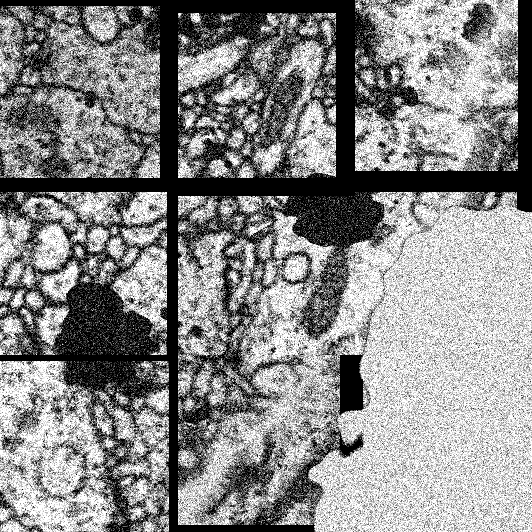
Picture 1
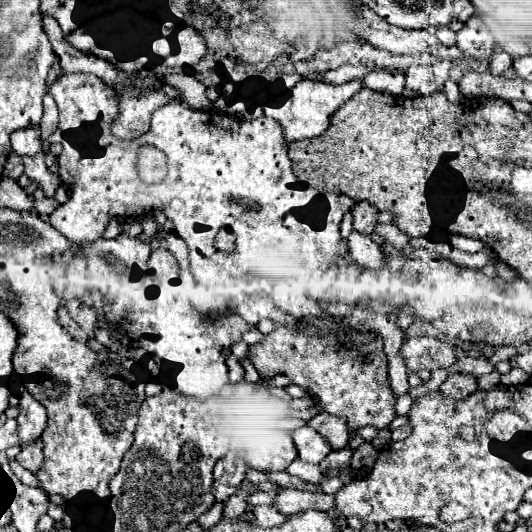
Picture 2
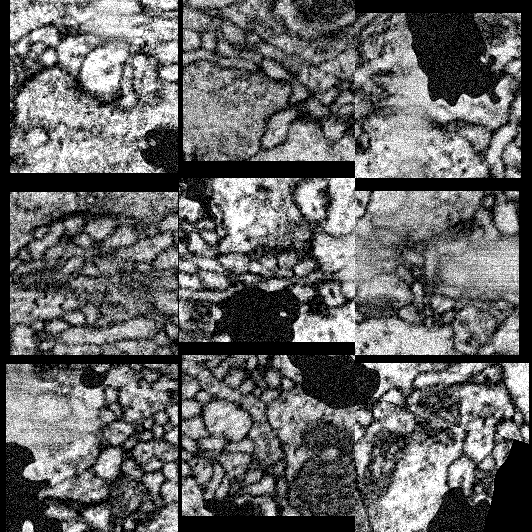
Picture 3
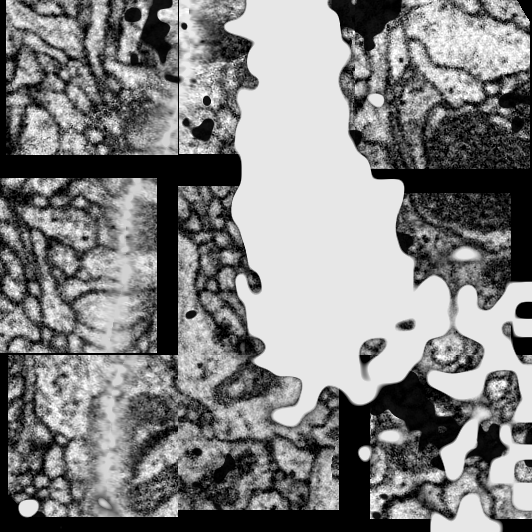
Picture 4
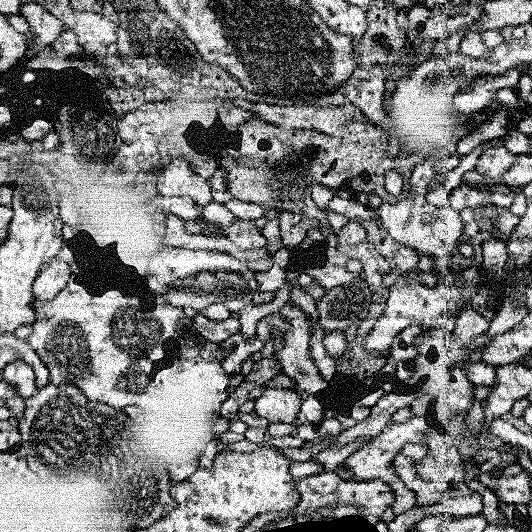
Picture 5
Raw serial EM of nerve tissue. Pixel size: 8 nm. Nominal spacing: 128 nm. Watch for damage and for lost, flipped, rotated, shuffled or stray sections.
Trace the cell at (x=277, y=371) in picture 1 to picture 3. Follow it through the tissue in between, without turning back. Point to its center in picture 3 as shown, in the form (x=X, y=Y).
(x=173, y=259)

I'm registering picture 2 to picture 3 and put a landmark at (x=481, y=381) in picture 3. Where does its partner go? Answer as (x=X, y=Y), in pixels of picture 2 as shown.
(x=59, y=336)

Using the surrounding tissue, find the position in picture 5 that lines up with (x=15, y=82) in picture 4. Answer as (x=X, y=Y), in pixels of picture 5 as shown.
(x=509, y=413)

